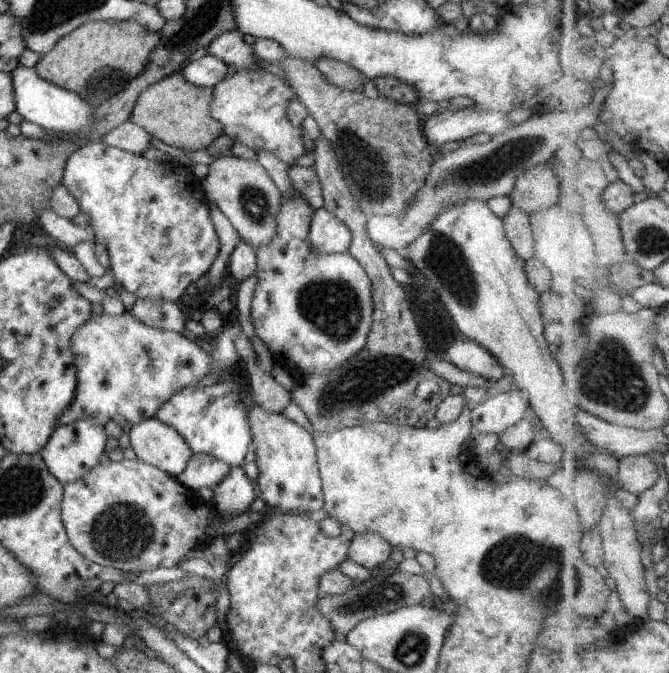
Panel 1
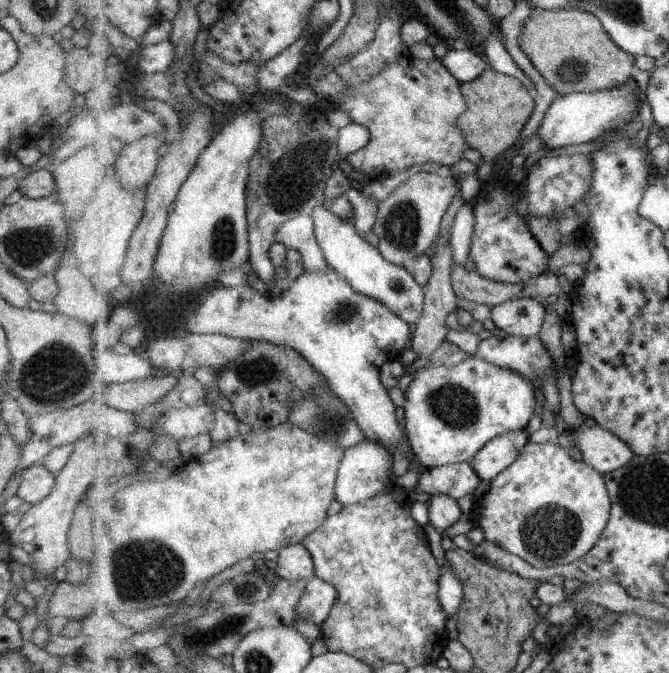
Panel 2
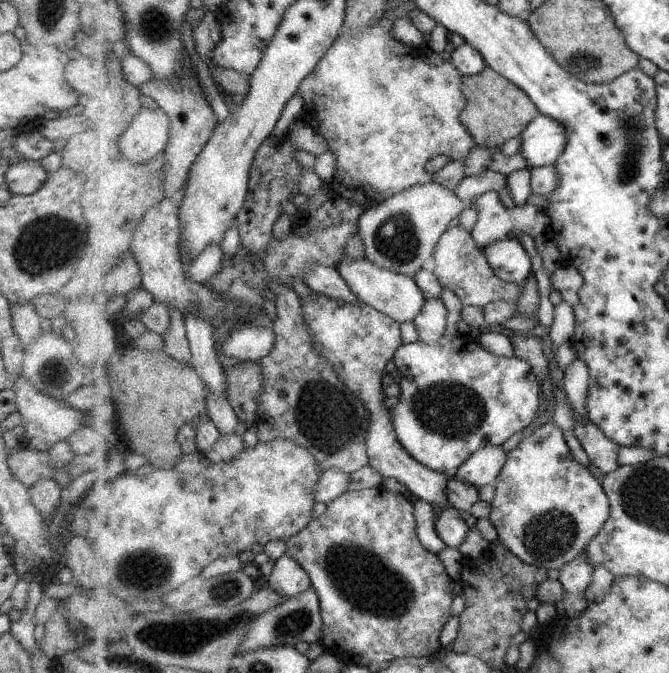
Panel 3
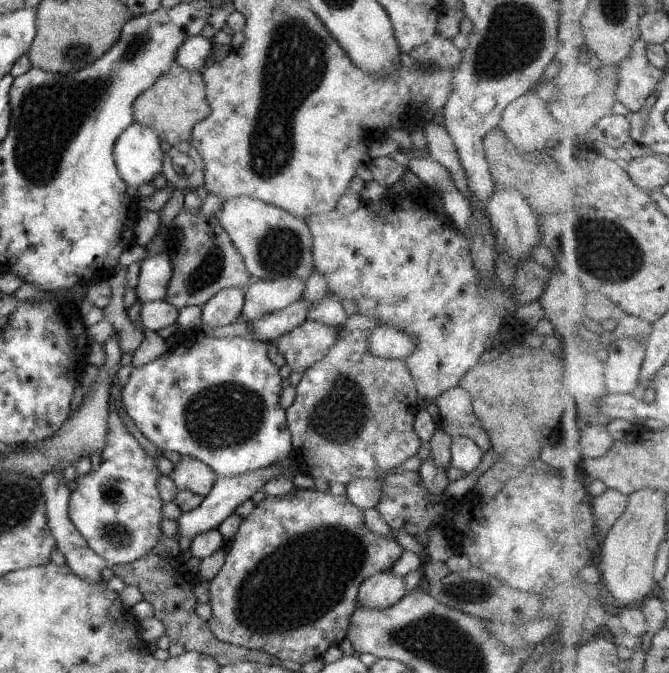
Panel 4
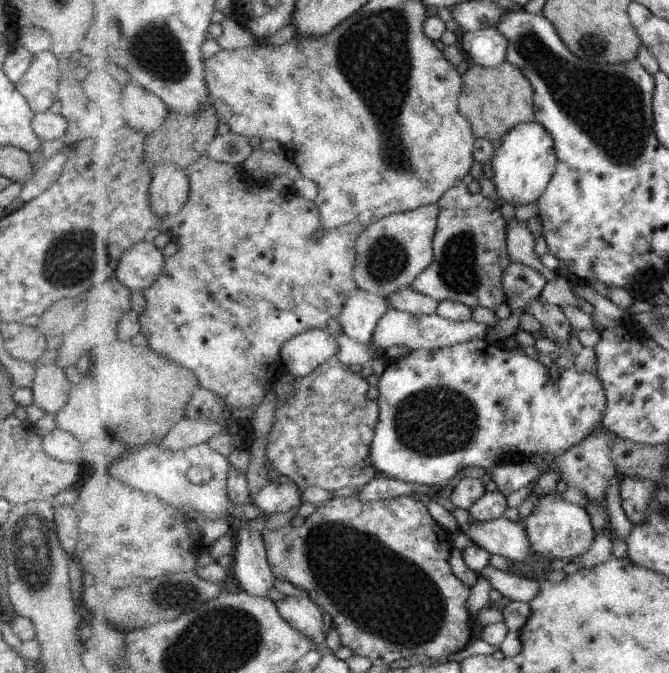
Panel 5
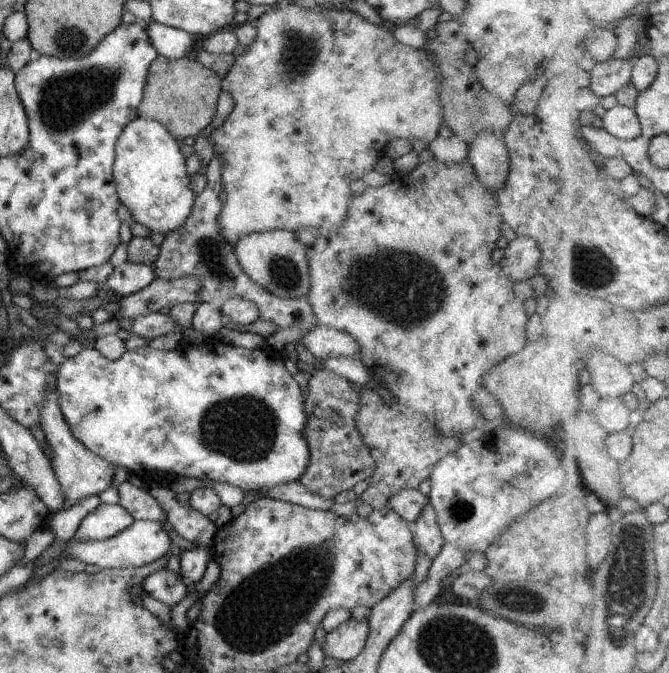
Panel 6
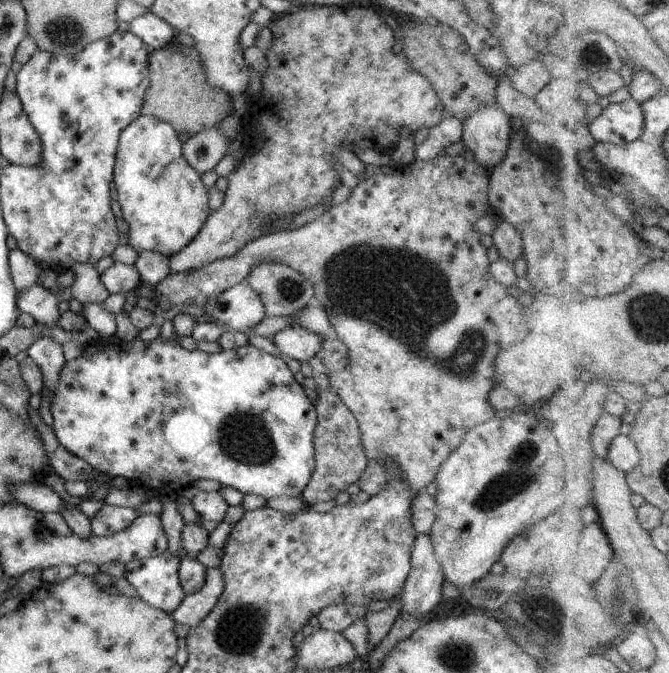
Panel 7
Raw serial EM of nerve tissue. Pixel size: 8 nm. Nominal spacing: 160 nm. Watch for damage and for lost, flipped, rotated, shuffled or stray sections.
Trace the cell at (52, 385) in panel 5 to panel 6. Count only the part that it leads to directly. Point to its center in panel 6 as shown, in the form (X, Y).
(614, 415)

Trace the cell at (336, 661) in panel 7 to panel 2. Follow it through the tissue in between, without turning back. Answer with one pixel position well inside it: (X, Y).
(294, 563)

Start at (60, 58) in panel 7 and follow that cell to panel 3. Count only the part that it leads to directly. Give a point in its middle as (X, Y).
(639, 385)

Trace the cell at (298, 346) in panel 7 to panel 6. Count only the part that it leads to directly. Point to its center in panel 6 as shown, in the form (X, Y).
(323, 342)

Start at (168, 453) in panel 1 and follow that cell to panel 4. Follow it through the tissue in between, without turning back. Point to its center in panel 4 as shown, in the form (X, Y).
(193, 476)

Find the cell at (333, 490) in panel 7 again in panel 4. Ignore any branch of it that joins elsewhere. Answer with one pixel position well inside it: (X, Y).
(353, 416)

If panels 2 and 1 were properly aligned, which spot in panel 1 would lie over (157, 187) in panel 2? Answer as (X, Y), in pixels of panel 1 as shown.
(511, 187)

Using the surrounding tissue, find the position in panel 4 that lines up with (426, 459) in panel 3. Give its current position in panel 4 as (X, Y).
(242, 459)

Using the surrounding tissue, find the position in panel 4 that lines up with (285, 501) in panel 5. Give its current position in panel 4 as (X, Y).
(383, 501)

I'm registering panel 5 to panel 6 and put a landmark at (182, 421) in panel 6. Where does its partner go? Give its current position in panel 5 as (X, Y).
(486, 421)

